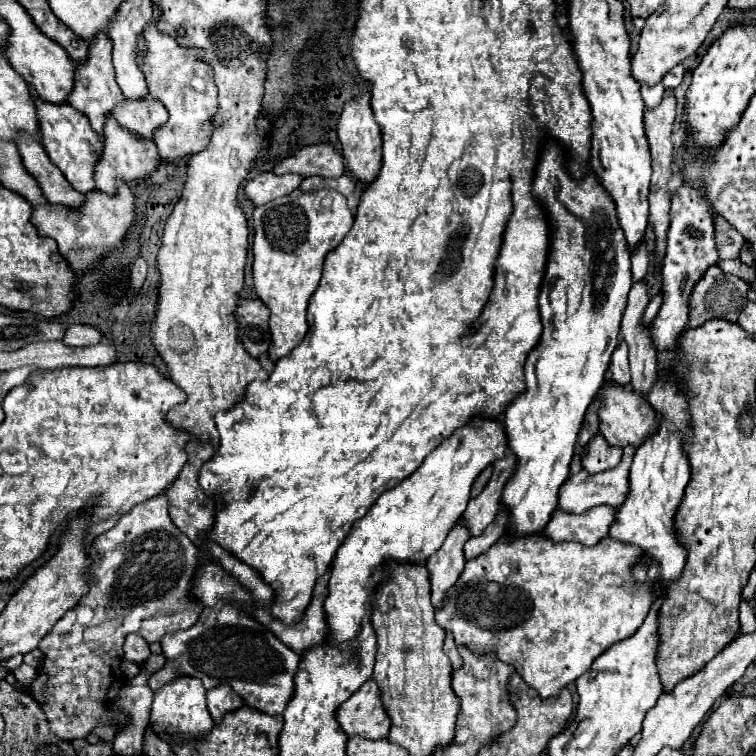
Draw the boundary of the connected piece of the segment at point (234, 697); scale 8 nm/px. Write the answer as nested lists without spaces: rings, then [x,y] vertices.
[[[226,684],[212,688],[212,690],[206,694],[206,698],[208,698],[208,710],[210,710],[210,716],[212,716],[214,724],[220,724],[226,712],[234,712],[234,710],[238,710],[240,706],[246,704],[246,702],[244,702],[232,688],[228,688]]]

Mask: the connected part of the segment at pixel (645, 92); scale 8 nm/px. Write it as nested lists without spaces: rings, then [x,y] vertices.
[[[658,82],[654,86],[642,86],[642,98],[646,102],[646,108],[656,108],[662,100],[662,94],[664,94],[662,82]]]

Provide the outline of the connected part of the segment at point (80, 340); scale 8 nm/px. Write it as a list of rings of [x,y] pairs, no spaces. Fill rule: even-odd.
[[[70,326],[62,338],[62,342],[66,346],[72,346],[72,348],[86,348],[86,346],[92,346],[92,344],[98,344],[102,340],[102,334],[92,328],[92,326]]]

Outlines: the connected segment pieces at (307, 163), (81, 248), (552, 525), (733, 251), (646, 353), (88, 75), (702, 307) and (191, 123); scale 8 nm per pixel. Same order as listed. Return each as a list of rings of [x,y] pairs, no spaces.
[[[312,144],[298,150],[294,156],[282,160],[276,168],[276,174],[302,174],[308,176],[324,176],[338,178],[344,174],[344,158],[332,144]]]
[[[128,184],[118,186],[118,196],[108,196],[100,190],[86,194],[86,204],[78,210],[46,204],[36,206],[32,212],[32,224],[36,224],[40,236],[54,238],[58,242],[60,254],[70,262],[72,270],[76,270],[78,274],[94,270],[112,248],[122,248],[122,242],[126,240],[134,222],[136,204]]]
[[[596,506],[582,514],[570,514],[556,510],[544,528],[544,536],[554,542],[580,542],[584,546],[594,546],[608,536],[610,526],[616,522],[616,508]]]
[[[718,216],[716,218],[716,248],[720,258],[722,260],[738,258],[738,252],[742,246],[744,246],[742,234],[732,224],[728,224],[724,216]]]
[[[634,284],[628,294],[628,306],[622,318],[622,338],[628,340],[632,360],[632,388],[636,392],[648,394],[652,382],[656,380],[656,350],[650,340],[650,330],[640,324],[642,314],[648,306],[646,284]]]
[[[106,34],[96,36],[94,44],[90,44],[88,52],[88,62],[76,64],[76,88],[68,96],[68,104],[80,110],[82,114],[88,116],[94,132],[104,138],[104,122],[108,114],[112,114],[114,106],[124,102],[124,94],[120,92],[120,86],[116,84],[114,78],[114,66],[112,66],[112,42]]]
[[[718,266],[708,268],[690,296],[690,328],[702,326],[706,320],[722,318],[736,322],[748,304],[748,284],[738,276],[724,274]]]
[[[154,6],[154,18],[144,34],[144,40],[148,44],[148,52],[142,58],[142,68],[146,72],[150,94],[160,100],[166,110],[170,110],[170,120],[156,132],[158,152],[162,160],[166,162],[178,162],[188,160],[190,154],[200,152],[208,146],[210,130],[212,130],[212,118],[218,110],[218,92],[214,86],[214,76],[208,64],[202,60],[200,52],[196,48],[184,48],[176,42],[176,38],[162,34],[158,30],[160,10]]]

